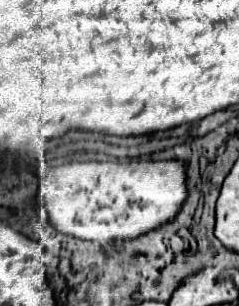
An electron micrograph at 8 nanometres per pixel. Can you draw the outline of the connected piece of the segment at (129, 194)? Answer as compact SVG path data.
M129 159L125 163L119 163L119 161L66 161L61 167L43 167L43 176L39 178L38 184L39 198L42 199L41 202L49 215L49 223L63 235L69 235L69 237L75 237L75 239L83 239L83 241L99 241L101 245L107 245L111 243L113 239L115 241L131 241L131 239L137 239L141 235L147 235L167 223L171 223L185 199L187 199L187 163L183 159L167 159L167 161L139 161L139 159Z

